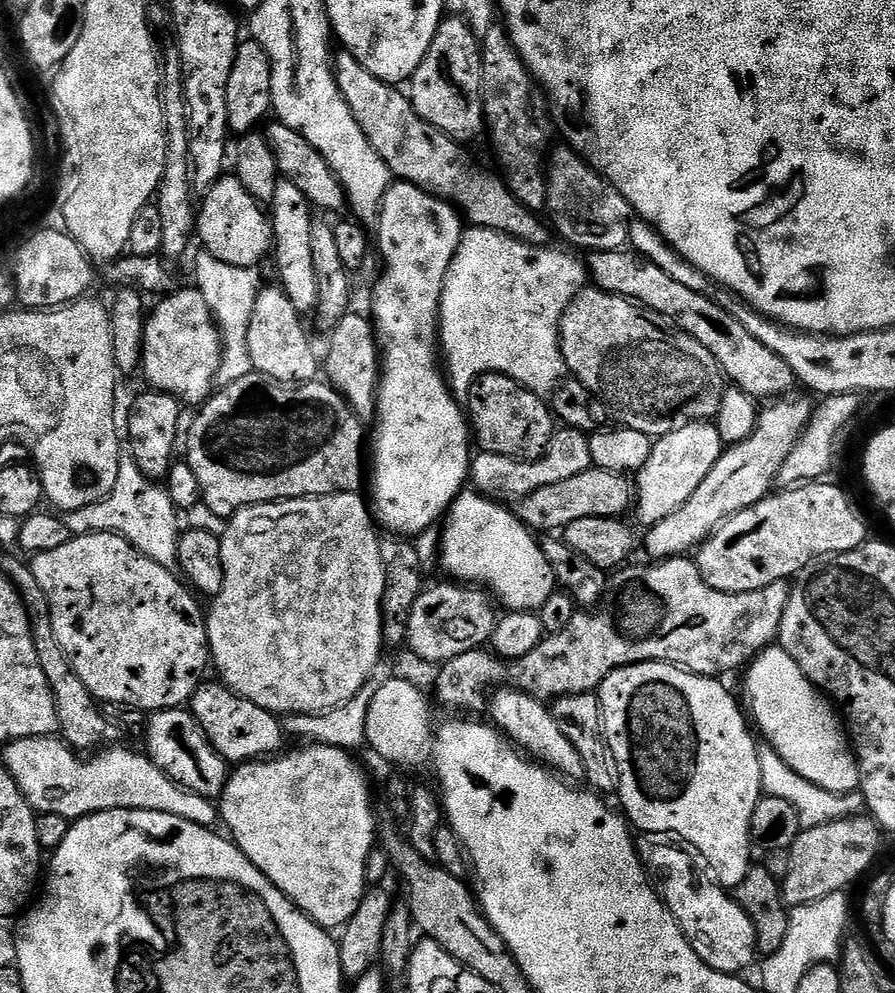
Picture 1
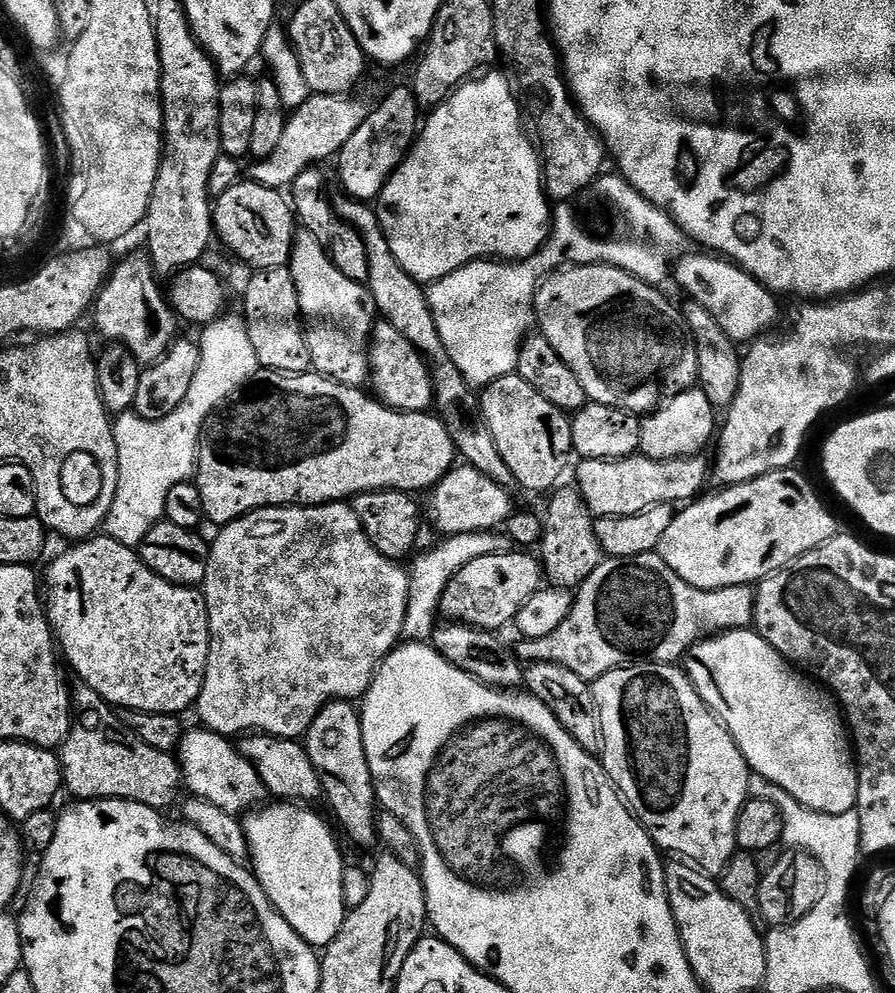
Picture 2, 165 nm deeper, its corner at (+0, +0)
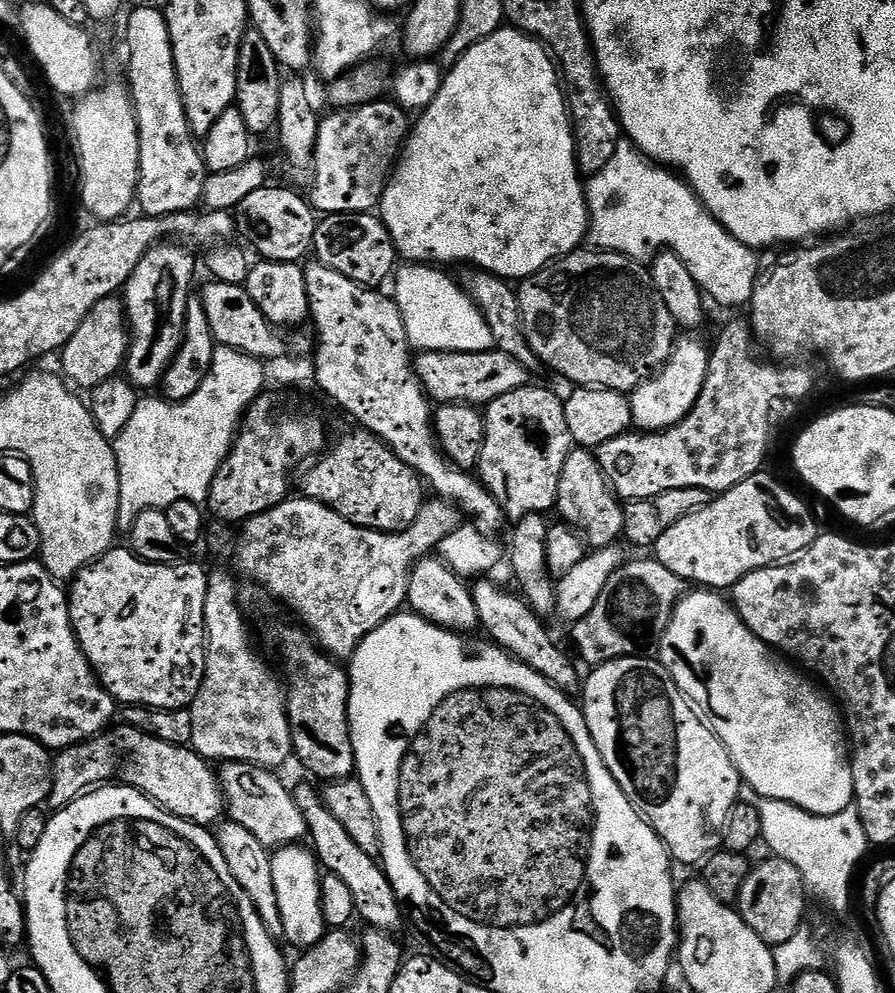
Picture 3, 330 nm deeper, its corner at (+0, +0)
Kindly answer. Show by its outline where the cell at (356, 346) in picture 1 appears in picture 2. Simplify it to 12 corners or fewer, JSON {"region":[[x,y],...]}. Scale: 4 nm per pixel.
{"region":[[394,326],[372,329],[375,399],[396,412],[433,407],[432,369]]}

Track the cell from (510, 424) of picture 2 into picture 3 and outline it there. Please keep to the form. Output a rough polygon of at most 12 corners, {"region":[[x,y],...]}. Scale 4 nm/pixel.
{"region":[[525,386],[484,409],[478,479],[515,522],[556,506],[564,400]]}

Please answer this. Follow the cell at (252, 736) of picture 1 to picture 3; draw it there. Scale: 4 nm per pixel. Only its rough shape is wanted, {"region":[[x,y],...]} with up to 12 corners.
{"region":[[295,785],[311,851],[346,882],[356,916],[395,933],[402,905],[388,875],[330,814]]}

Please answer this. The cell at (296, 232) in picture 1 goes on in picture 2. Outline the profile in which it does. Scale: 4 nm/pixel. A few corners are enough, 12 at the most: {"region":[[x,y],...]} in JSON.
{"region":[[293,235],[312,368],[364,388],[378,323],[367,287],[325,241]]}

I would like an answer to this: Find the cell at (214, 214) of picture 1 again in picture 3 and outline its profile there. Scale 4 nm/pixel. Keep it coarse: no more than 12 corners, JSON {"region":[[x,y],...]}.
{"region":[[254,190],[234,209],[257,257],[295,264],[313,251],[311,203]]}

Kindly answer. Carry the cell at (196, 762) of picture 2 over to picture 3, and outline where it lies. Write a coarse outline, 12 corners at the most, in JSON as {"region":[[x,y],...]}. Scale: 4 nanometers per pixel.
{"region":[[218,768],[227,819],[269,850],[308,835],[275,771]]}

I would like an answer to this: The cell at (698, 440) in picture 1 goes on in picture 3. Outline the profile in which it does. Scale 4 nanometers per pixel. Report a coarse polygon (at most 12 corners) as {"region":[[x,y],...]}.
{"region":[[677,339],[663,370],[630,393],[640,432],[692,413],[709,345]]}

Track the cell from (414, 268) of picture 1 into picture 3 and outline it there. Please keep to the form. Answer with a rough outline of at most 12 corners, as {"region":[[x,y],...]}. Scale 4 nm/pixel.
{"region":[[511,26],[411,125],[405,261],[509,282],[585,243],[557,65]]}

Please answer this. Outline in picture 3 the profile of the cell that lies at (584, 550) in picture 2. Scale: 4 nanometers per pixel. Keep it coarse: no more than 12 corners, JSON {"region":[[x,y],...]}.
{"region":[[573,447],[555,511],[589,549],[623,537],[624,504],[595,451]]}

